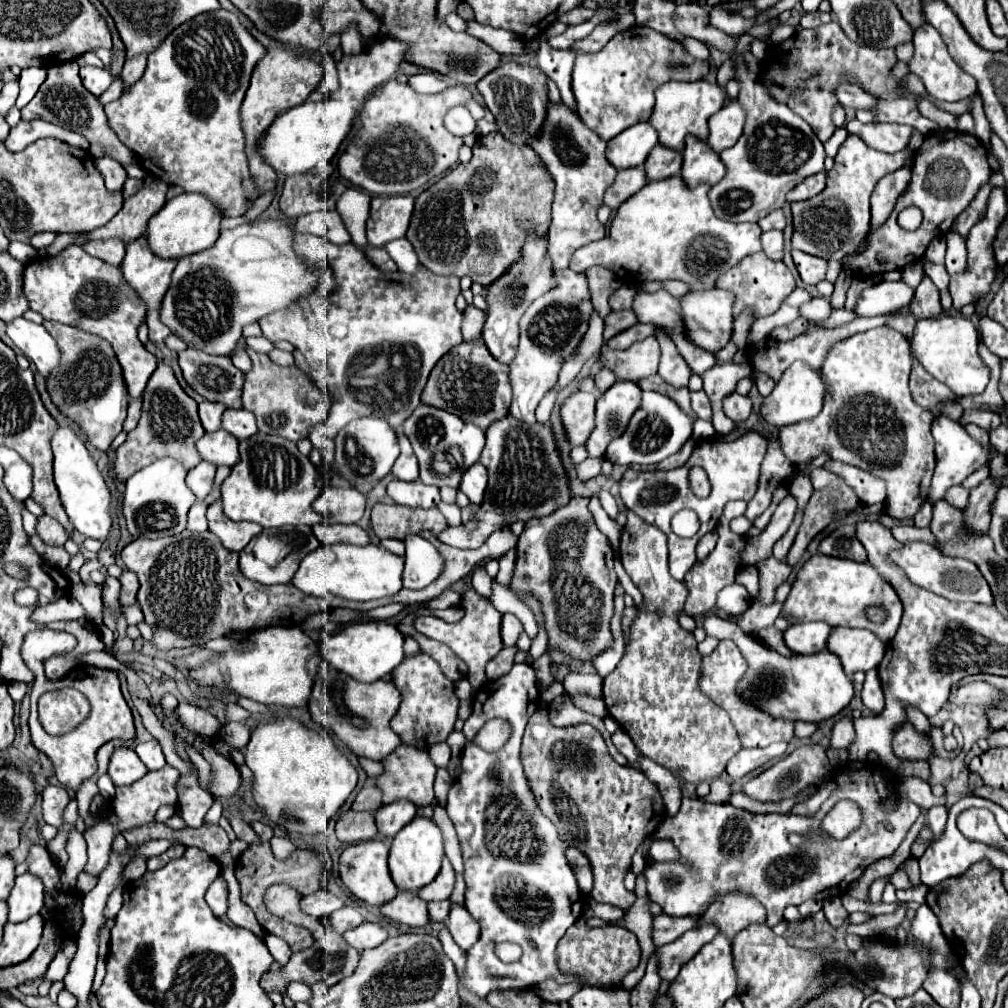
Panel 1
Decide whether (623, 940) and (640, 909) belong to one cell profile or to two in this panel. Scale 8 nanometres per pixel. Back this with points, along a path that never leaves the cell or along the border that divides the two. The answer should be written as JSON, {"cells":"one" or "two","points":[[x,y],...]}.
{"cells":"two","points":[[615,923],[616,926],[624,927],[637,936],[641,950],[639,965],[623,978],[622,988]]}

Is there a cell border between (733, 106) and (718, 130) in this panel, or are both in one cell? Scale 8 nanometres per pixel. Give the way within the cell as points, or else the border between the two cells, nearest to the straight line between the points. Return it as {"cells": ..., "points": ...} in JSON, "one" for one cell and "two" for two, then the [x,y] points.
{"cells":"one","points":[[723,118]]}

